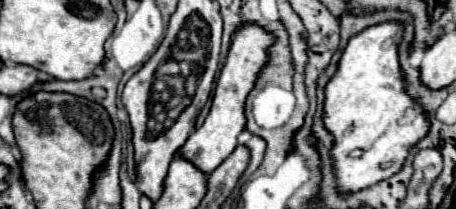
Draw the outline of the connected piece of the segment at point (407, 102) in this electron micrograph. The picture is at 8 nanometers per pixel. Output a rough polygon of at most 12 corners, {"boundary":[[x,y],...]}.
{"boundary":[[402,24],[350,38],[324,124],[344,192],[394,176],[430,118]]}

